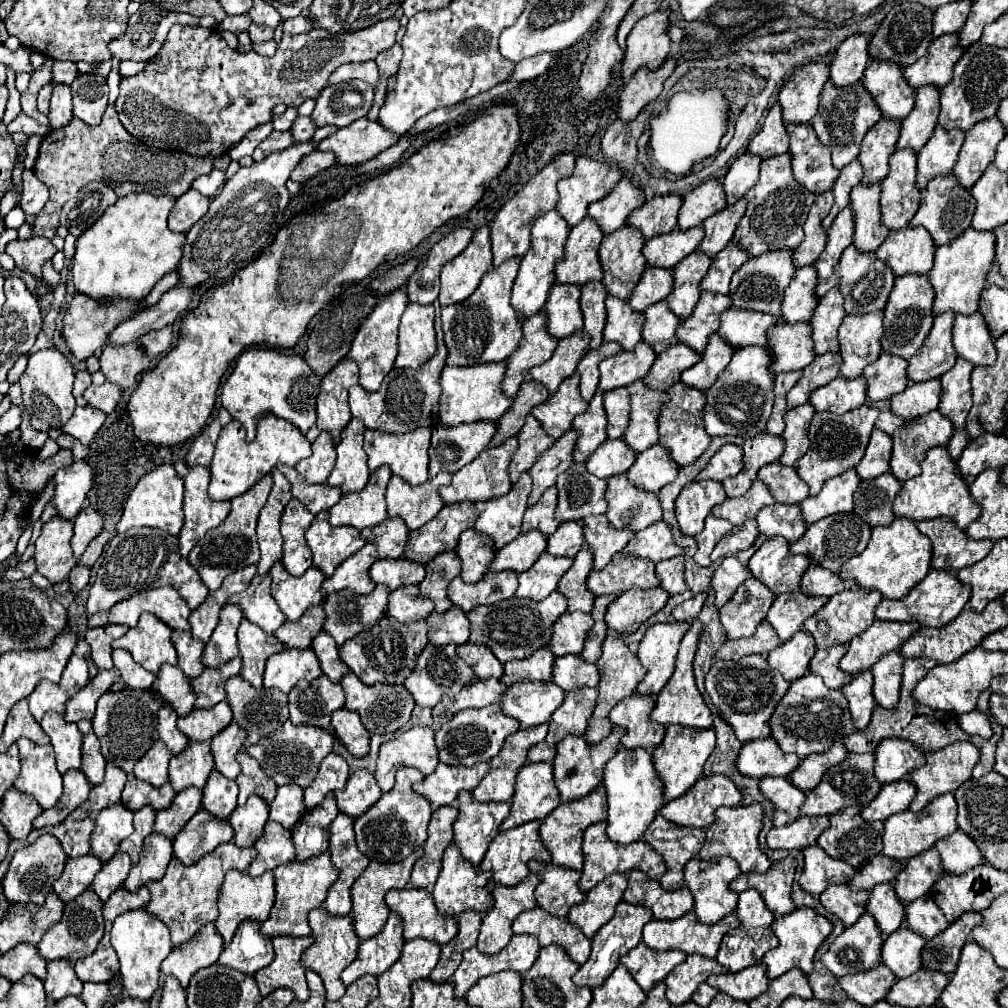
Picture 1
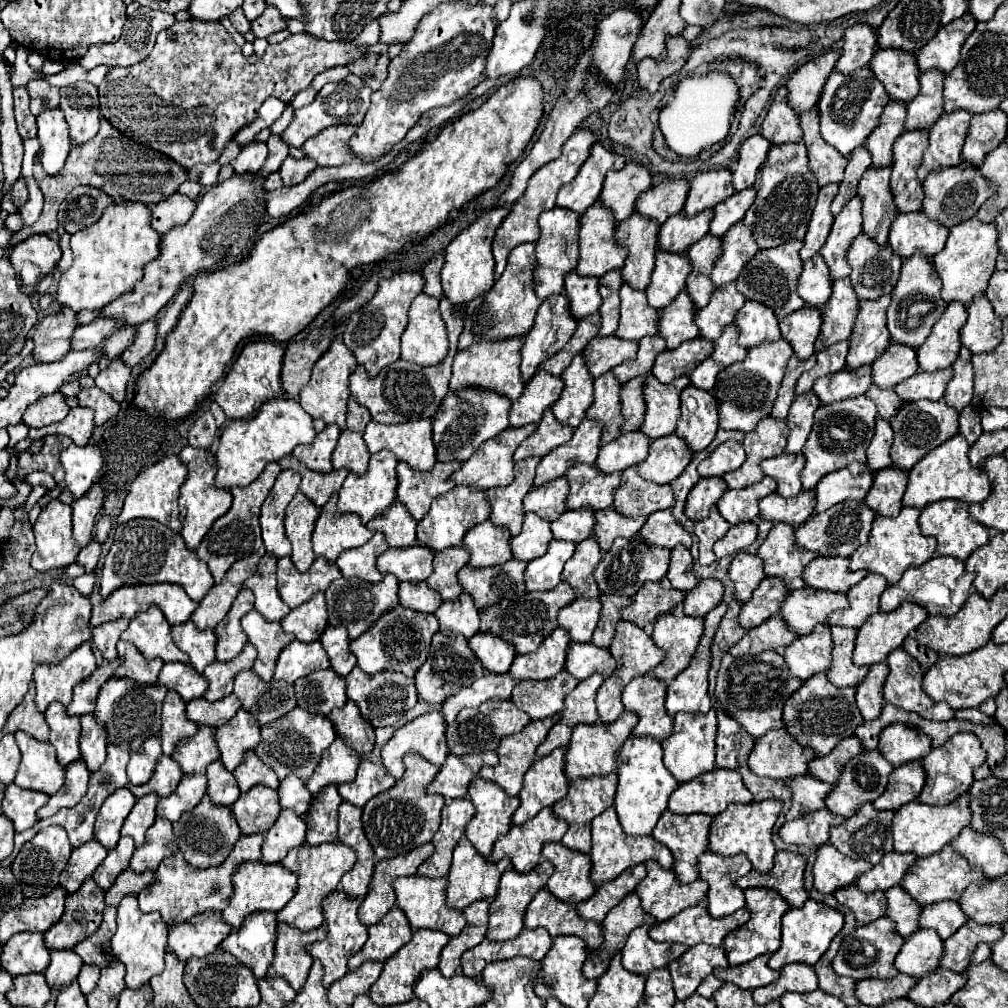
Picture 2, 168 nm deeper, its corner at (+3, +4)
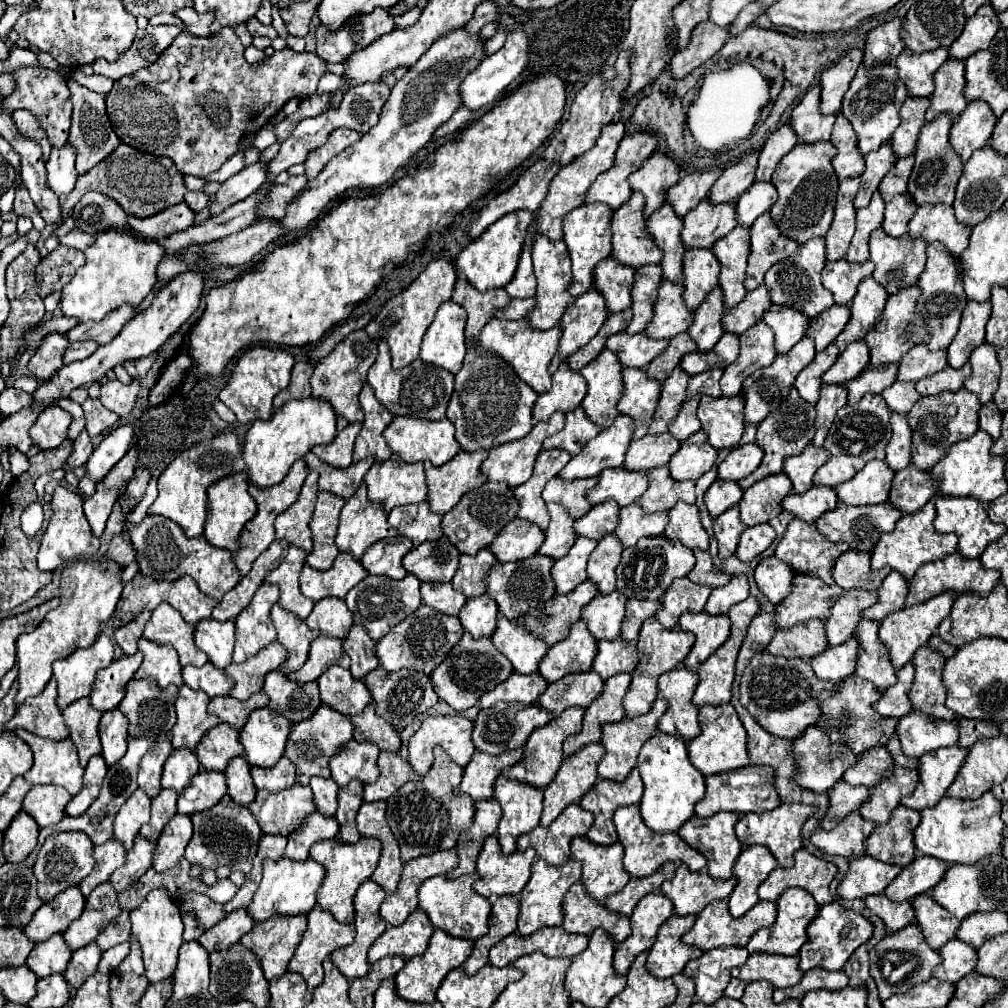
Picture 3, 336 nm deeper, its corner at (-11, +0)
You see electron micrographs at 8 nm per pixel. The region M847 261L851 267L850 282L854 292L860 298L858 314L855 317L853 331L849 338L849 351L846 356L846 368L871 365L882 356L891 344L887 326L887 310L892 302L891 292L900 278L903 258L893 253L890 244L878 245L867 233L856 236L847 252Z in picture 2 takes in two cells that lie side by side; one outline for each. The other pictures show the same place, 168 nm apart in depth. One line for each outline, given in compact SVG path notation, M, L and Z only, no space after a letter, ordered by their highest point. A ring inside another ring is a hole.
M867 233L856 236L847 252L847 261L851 267L850 282L860 300L876 300L882 295L891 294L900 278L903 258L893 253L890 244L878 245Z
M891 294L876 300L861 300L849 338L846 368L871 365L882 356L891 344L887 326L887 310L892 302Z

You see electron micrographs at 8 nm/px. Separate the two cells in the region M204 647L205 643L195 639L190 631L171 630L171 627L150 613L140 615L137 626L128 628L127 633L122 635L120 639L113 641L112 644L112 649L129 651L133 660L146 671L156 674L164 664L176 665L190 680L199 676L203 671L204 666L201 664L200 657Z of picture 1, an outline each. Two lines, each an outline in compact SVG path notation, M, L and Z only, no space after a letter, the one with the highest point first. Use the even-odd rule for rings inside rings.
M140 615L137 626L113 641L112 649L126 649L146 671L159 672L164 664L176 665L178 657L171 641L172 630L155 615Z
M179 629L172 630L171 641L177 652L176 666L178 669L190 680L199 676L204 668L200 657L203 654L205 643L195 639L190 631Z

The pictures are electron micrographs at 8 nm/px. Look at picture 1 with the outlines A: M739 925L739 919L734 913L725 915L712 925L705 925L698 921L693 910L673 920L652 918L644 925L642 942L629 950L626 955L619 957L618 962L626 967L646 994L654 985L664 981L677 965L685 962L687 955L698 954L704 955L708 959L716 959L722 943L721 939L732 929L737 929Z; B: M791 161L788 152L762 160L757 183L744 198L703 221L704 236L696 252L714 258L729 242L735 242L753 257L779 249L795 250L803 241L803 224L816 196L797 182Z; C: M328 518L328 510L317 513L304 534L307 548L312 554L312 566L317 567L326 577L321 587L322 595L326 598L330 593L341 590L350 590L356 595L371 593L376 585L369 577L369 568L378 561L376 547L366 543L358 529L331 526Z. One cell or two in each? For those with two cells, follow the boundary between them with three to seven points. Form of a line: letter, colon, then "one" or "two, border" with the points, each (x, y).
A: two, border (641, 942), (644, 942), (654, 950), (675, 949), (682, 951), (686, 955)
B: two, border (744, 197), (746, 201), (745, 210), (734, 228), (732, 241)
C: two, border (366, 544), (345, 558), (334, 569), (332, 574), (326, 578)

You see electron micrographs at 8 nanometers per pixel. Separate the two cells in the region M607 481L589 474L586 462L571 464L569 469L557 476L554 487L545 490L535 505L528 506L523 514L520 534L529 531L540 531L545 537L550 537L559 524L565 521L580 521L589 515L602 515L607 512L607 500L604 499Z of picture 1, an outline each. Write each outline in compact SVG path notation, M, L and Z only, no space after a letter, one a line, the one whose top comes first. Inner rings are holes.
M586 462L571 464L569 469L557 476L555 488L558 503L554 519L558 523L580 521L589 515L602 515L607 512L604 499L607 481L589 474Z
M555 487L545 490L535 505L528 506L523 514L520 534L529 531L540 531L545 537L550 537L557 528L558 521L554 519L555 509L558 503L558 491Z

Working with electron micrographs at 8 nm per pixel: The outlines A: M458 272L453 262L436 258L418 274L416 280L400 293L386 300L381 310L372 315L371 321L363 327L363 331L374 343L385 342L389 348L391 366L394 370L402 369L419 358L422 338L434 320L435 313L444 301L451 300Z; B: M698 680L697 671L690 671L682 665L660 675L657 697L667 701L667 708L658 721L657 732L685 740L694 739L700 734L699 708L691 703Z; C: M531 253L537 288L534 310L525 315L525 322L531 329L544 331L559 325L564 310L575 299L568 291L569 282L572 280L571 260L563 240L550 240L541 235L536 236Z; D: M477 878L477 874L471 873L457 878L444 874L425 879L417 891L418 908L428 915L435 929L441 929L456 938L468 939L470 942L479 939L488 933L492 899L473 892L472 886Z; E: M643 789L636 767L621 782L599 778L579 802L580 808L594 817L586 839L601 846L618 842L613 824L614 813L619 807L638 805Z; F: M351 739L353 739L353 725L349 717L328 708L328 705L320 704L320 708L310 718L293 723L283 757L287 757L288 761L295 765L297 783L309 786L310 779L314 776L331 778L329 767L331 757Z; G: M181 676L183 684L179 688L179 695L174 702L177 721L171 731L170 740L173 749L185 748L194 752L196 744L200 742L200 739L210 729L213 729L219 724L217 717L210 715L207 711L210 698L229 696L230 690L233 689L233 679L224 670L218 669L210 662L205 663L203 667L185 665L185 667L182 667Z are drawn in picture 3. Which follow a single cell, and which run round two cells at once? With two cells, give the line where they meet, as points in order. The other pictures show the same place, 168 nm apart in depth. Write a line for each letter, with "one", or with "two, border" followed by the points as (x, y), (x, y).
A: one
B: one
C: one
D: one
E: one
F: one
G: two, border (183, 684), (196, 690), (201, 690), (211, 697)

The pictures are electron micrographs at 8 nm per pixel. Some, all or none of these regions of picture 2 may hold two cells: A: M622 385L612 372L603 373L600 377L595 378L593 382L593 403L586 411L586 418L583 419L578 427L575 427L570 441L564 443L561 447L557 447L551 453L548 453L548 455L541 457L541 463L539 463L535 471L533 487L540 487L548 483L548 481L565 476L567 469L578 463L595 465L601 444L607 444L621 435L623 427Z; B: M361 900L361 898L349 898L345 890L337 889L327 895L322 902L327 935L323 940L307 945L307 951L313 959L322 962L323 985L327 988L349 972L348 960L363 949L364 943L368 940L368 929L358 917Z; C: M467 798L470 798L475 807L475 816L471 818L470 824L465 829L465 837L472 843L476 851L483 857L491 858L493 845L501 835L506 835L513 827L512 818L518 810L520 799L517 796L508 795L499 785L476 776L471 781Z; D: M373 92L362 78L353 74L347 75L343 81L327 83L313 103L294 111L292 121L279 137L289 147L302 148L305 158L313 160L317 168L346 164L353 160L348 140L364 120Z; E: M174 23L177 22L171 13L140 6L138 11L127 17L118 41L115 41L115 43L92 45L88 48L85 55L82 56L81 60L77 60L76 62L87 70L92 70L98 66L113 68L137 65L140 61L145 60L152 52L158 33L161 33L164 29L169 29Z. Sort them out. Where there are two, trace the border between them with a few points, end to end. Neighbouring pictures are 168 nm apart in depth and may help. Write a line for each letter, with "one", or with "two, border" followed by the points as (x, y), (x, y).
A: two, border (586, 418), (595, 418), (602, 423), (601, 443)
B: one
C: one
D: two, border (356, 126), (342, 123), (325, 126), (308, 138), (301, 145), (302, 147)
E: one

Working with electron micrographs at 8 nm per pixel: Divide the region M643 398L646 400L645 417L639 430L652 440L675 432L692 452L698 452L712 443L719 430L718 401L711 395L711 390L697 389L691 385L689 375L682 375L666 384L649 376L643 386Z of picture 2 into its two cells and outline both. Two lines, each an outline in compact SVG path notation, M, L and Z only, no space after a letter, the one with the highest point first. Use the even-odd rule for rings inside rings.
M682 375L666 384L654 376L647 377L643 386L646 408L639 429L641 433L653 440L676 432L678 418L681 417L681 393L690 384L689 375Z
M687 385L681 393L681 417L678 418L676 432L689 445L692 452L704 451L719 430L719 403L711 395L711 390L697 389Z

